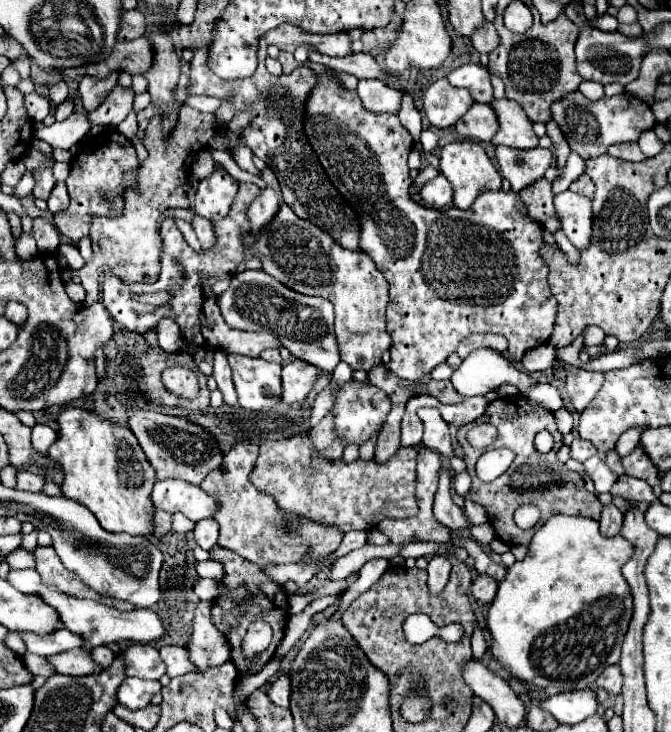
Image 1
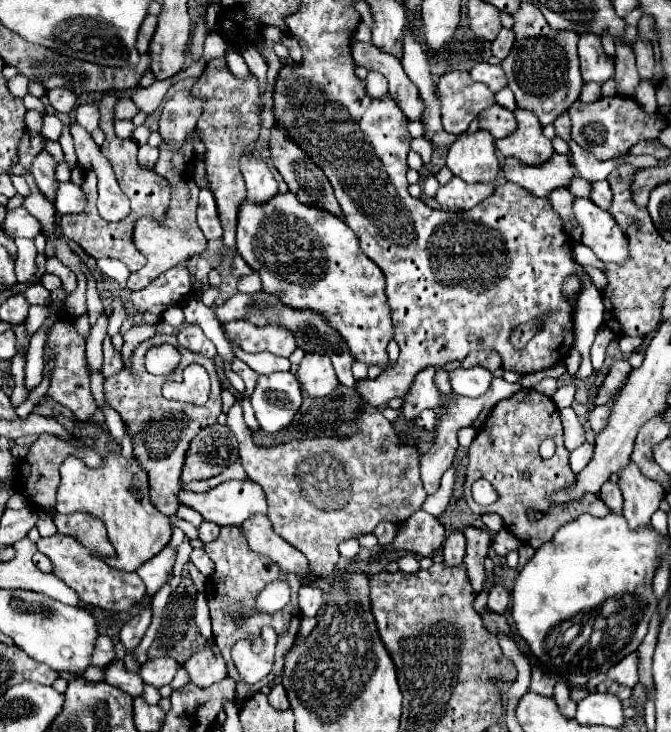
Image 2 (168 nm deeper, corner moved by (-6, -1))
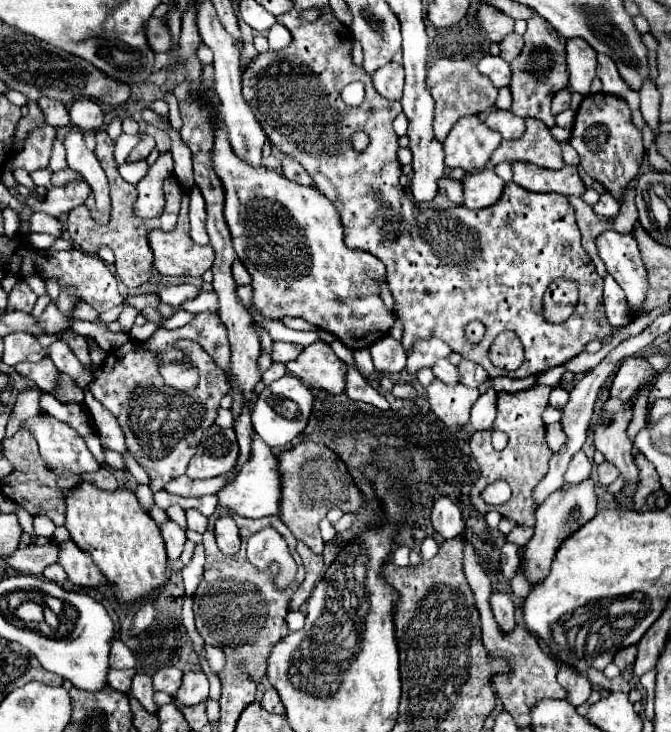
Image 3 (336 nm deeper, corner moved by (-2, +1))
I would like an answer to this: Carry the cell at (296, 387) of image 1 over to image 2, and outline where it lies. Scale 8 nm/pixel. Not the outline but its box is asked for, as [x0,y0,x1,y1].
[297,352,339,398]

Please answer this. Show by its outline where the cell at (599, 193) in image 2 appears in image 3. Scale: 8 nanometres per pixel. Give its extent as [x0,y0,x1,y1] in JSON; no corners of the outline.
[593,192,619,218]

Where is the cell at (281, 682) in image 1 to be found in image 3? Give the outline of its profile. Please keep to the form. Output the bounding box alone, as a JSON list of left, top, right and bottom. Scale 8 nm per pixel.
[261,688,283,714]

